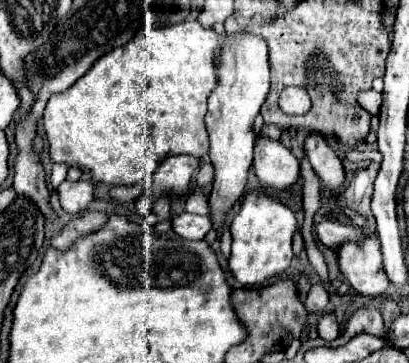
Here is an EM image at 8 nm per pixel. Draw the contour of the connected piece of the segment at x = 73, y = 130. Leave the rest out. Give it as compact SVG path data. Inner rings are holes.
M185 20L185 22L173 24L173 26L165 26L165 28L155 28L153 24L145 24L141 32L143 32L141 38L137 36L127 46L115 48L115 50L107 52L107 56L101 56L99 60L95 60L95 66L91 66L91 72L87 72L87 76L83 76L83 80L77 80L67 92L61 92L61 94L55 94L49 98L49 102L45 106L45 114L43 114L43 128L45 128L45 138L49 142L49 156L53 162L65 162L69 166L77 166L97 182L107 182L113 186L119 186L119 184L133 186L133 184L143 182L147 176L151 176L167 156L193 154L193 156L201 158L209 152L209 138L207 138L203 118L207 112L207 98L211 94L211 88L217 84L217 72L215 72L215 60L219 58L217 32L213 28L203 28L197 20Z

